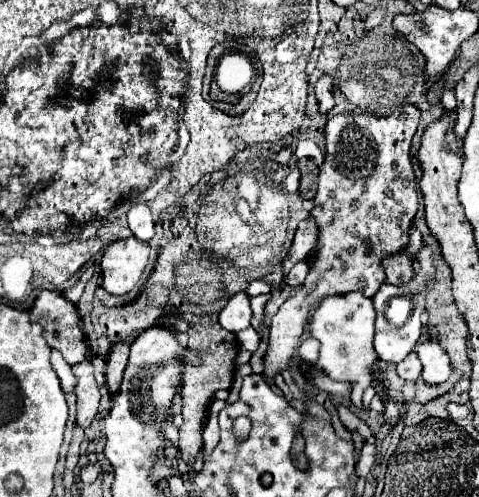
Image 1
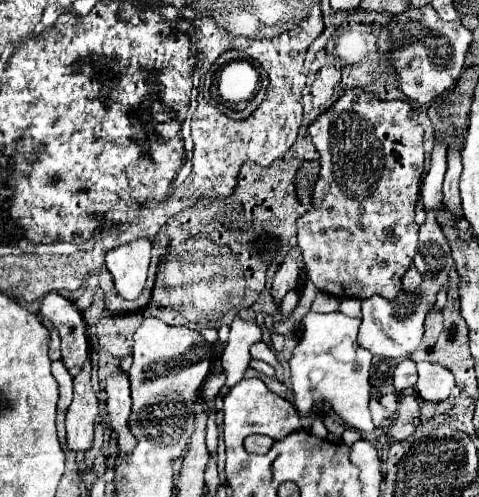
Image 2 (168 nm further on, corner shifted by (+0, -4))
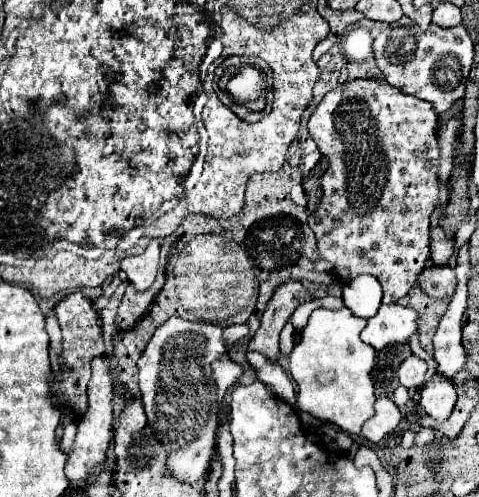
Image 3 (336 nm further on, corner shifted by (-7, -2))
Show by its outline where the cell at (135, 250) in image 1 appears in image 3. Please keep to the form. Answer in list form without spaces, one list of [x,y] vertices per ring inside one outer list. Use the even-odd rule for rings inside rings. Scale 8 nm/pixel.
[[[152,239],[144,249],[144,253],[136,257],[126,257],[120,261],[120,269],[126,273],[134,289],[144,291],[154,283],[156,269],[158,269],[158,255],[160,255],[160,243]]]

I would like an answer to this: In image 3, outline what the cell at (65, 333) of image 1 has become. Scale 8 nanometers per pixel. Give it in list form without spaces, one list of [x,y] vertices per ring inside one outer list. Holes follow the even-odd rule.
[[[72,293],[66,295],[56,307],[54,313],[58,317],[58,323],[62,327],[64,335],[64,351],[62,351],[62,365],[57,376],[52,372],[52,393],[62,405],[70,405],[76,417],[80,417],[86,409],[86,385],[90,381],[90,361],[96,355],[104,353],[104,343],[102,343],[102,321],[96,315],[92,301],[86,299],[82,293]]]

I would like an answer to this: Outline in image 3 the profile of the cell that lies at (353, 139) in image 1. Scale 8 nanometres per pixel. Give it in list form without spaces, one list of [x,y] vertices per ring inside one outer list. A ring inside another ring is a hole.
[[[354,79],[350,83],[340,85],[338,89],[330,91],[322,103],[316,107],[308,121],[308,131],[314,143],[318,145],[320,153],[330,161],[328,171],[322,175],[322,199],[318,203],[318,209],[308,217],[308,225],[314,231],[318,239],[318,253],[320,259],[328,263],[328,273],[332,273],[342,285],[350,283],[358,275],[374,275],[384,291],[382,303],[396,303],[402,297],[408,295],[412,285],[416,283],[418,273],[426,267],[426,261],[430,257],[430,247],[428,247],[428,229],[430,229],[430,213],[434,211],[434,205],[438,203],[438,175],[436,175],[436,165],[438,165],[438,141],[436,141],[436,127],[438,127],[438,115],[434,107],[428,101],[422,101],[418,97],[404,95],[400,89],[388,85],[386,81],[376,81],[376,79]]]

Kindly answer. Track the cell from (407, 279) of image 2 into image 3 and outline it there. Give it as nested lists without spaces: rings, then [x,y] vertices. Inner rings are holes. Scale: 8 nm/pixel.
[[[432,265],[432,267],[424,267],[418,281],[420,289],[428,295],[428,297],[452,297],[454,289],[456,289],[456,273],[448,267],[448,265]]]

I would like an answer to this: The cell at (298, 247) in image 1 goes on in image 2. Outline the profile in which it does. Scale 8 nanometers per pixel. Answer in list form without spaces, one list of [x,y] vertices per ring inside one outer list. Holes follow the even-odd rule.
[[[291,251],[289,257],[285,259],[285,263],[279,267],[279,271],[273,277],[273,285],[271,285],[273,301],[279,305],[285,297],[285,293],[295,289],[297,283],[299,283],[299,255],[295,251]]]

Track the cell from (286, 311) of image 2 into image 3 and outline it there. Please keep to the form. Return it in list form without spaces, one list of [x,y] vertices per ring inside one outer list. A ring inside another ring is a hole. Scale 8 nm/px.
[[[288,321],[288,323],[284,325],[284,329],[282,329],[282,335],[280,335],[280,351],[282,351],[284,355],[290,355],[290,353],[292,353],[292,347],[294,347],[292,335],[294,335],[294,327],[292,327],[292,323]]]

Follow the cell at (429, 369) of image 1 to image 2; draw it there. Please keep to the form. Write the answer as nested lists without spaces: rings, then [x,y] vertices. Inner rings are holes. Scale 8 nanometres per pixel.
[[[423,361],[423,363],[417,363],[417,373],[419,373],[419,381],[415,387],[421,399],[439,403],[451,395],[455,387],[455,379],[445,367]]]

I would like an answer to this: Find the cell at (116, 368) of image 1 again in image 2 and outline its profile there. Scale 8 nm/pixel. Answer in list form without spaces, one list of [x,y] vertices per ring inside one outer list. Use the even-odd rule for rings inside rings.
[[[115,373],[107,379],[107,413],[109,425],[117,433],[117,447],[119,453],[131,453],[137,445],[137,439],[129,431],[129,415],[131,415],[131,395],[129,395],[129,381],[127,375]]]

